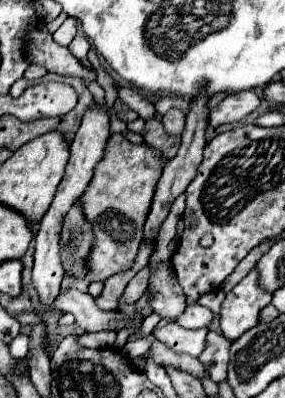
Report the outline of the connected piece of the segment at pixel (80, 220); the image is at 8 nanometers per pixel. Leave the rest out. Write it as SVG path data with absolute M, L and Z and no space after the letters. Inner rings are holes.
M81 197L73 203L69 213L63 217L61 223L61 235L59 235L59 247L61 247L61 263L65 269L65 275L83 279L89 271L87 257L93 249L95 235L93 227L83 215Z

